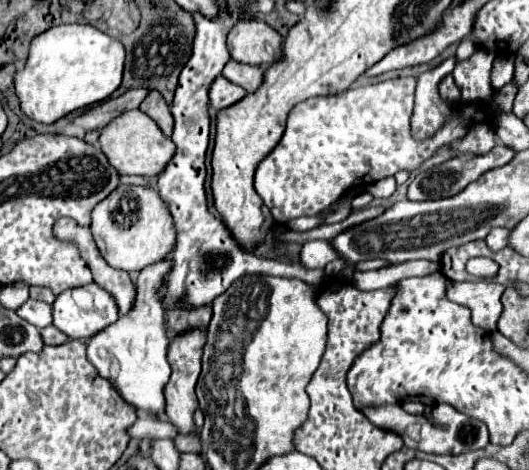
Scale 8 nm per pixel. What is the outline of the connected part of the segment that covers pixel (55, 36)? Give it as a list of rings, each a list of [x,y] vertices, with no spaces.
[[[90,24],[52,26],[32,40],[24,70],[16,72],[16,96],[22,112],[42,124],[54,124],[66,114],[98,104],[118,90],[124,70],[124,46],[120,40]]]

